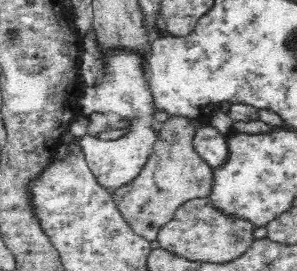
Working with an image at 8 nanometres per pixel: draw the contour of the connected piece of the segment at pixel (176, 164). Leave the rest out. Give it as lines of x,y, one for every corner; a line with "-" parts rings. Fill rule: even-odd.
169,115
167,120
157,124
158,132
153,153
149,156
143,171
137,179
111,192
117,209
133,231
150,242
156,239
161,226
164,226
183,203
193,198
207,198
211,191
212,167
195,151
194,135
196,132
193,120
183,115

